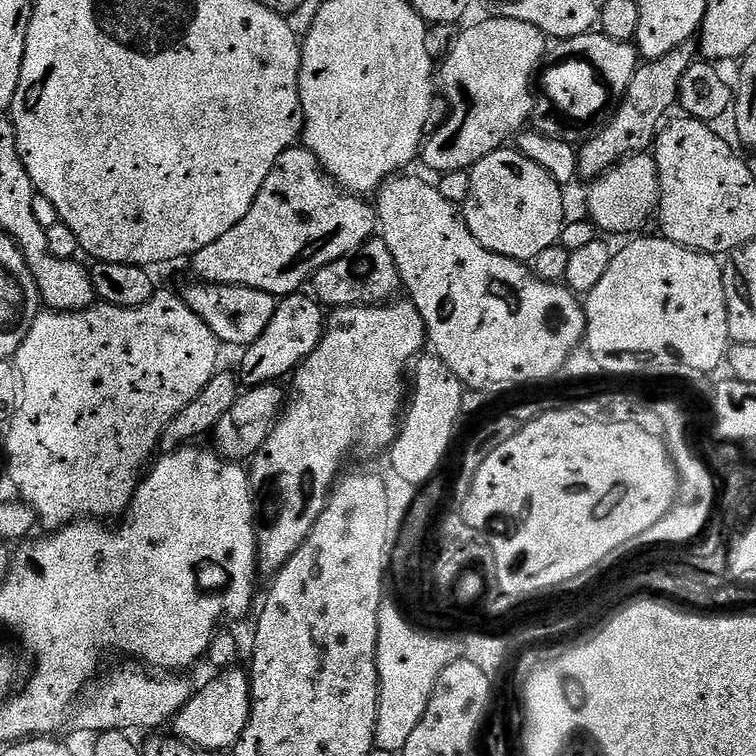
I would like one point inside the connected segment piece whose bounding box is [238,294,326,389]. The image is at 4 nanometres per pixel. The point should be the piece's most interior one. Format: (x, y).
(299, 322)

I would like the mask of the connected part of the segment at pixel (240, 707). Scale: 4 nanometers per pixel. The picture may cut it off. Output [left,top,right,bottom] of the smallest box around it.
[170,666,252,753]

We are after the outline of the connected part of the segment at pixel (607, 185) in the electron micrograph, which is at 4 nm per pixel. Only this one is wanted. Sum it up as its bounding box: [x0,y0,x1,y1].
[588,154,660,234]

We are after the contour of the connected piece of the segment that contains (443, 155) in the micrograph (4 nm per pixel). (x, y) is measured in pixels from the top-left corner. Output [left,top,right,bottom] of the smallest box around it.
[422,19,546,174]

